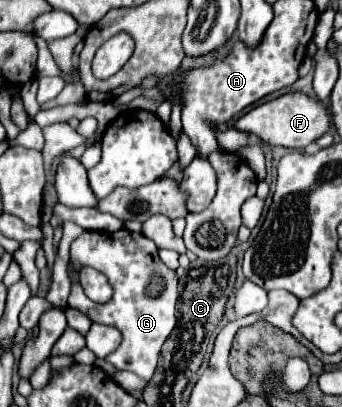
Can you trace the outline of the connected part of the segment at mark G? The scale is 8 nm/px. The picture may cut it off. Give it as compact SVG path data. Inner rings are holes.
M121 228L113 234L99 232L99 230L87 230L71 242L71 258L69 258L69 266L73 270L91 266L91 268L103 272L115 290L113 298L107 304L95 304L85 296L79 282L71 282L69 306L87 314L91 318L91 322L115 326L121 332L123 344L119 344L119 348L115 352L111 352L105 360L119 370L135 372L143 380L149 380L153 376L161 346L177 324L177 316L175 316L177 296L179 296L177 272L167 268L161 262L157 252L159 252L157 246L139 232L129 232L125 228ZM153 274L161 274L165 278L165 292L159 298L145 296L145 286Z

